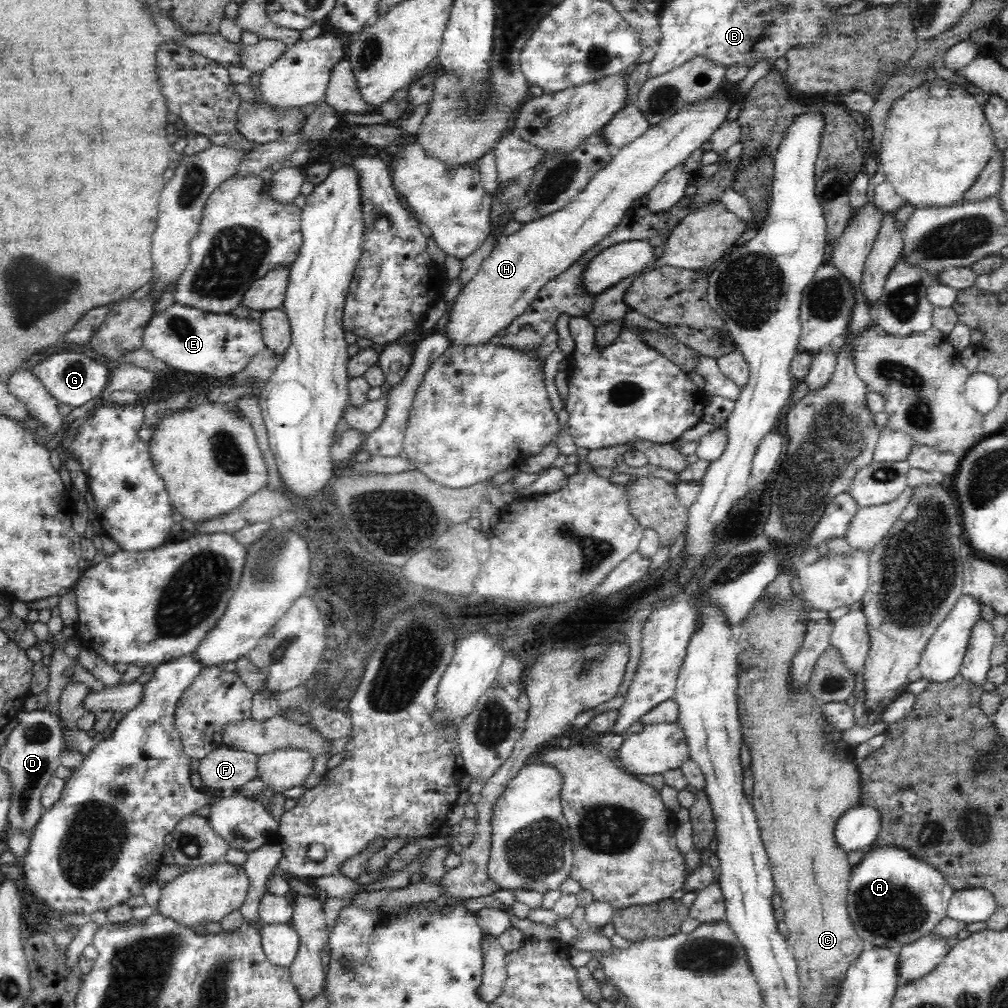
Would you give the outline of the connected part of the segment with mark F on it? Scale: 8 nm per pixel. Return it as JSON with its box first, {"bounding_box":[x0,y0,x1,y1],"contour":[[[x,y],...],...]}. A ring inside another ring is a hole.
{"bounding_box":[197,746,259,795],"contour":[[[223,746],[197,762],[198,786],[229,795],[254,778],[258,761],[259,757],[252,753]]]}

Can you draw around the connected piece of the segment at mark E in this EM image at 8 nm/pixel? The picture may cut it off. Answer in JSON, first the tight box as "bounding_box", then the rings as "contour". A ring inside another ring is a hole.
{"bounding_box":[142,302,267,378],"contour":[[[176,302],[147,323],[142,346],[175,370],[216,378],[230,378],[242,372],[252,356],[267,348],[258,319],[207,313]]]}

